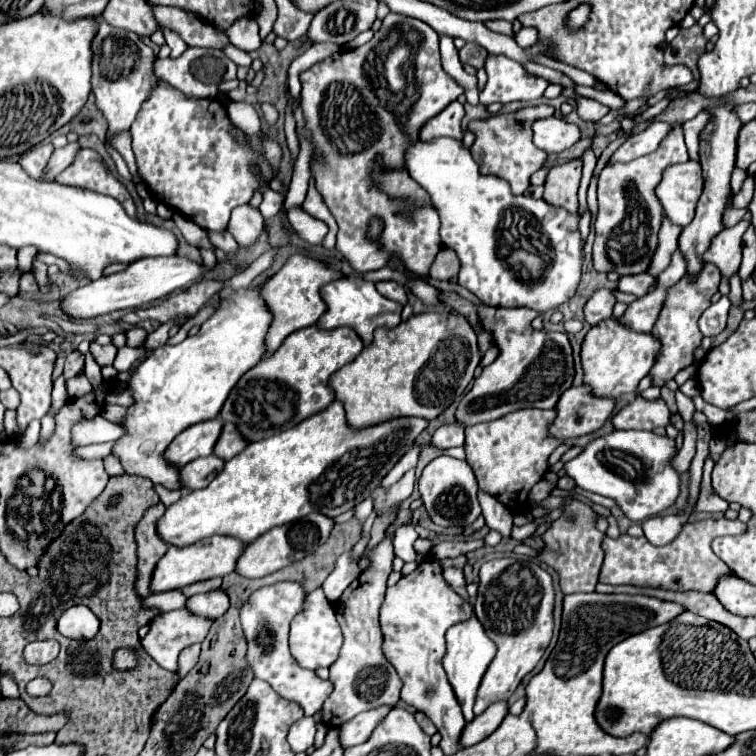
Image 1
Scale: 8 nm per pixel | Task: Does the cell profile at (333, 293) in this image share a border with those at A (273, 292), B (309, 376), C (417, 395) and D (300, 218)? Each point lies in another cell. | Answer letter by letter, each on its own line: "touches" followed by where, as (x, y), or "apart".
A: touches (323, 298)
B: touches (343, 326)
C: touches (381, 326)
D: apart

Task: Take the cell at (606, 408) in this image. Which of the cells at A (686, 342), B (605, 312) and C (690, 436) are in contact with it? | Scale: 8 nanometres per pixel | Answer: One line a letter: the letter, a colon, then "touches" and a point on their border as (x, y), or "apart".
A: apart
B: apart
C: apart

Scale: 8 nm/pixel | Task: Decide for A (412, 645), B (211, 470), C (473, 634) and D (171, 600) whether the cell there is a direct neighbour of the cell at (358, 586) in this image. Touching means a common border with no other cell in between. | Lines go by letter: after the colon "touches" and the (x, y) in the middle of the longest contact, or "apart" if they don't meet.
A: touches (381, 644)
B: apart
C: apart
D: apart

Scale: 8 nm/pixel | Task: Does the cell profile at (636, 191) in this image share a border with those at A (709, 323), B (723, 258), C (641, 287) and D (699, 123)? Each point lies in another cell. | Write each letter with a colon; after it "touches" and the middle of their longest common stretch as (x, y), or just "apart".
A: apart
B: apart
C: touches (635, 275)
D: touches (684, 141)

